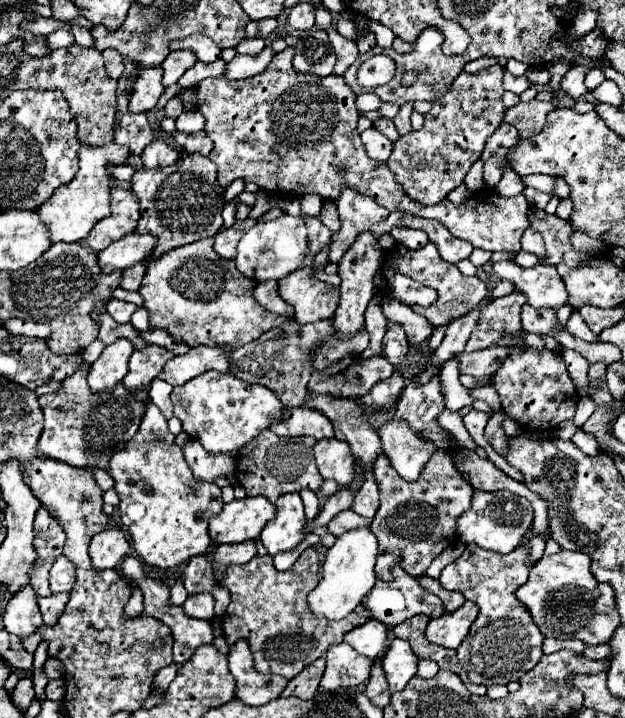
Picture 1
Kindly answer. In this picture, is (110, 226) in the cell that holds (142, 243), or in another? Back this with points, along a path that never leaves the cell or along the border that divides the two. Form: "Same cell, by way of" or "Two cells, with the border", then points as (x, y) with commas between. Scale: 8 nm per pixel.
Two cells, with the border (97, 253), (101, 252), (104, 248), (107, 248), (114, 240), (119, 240), (120, 238), (126, 236), (126, 234), (134, 233)

